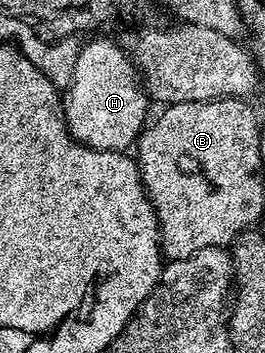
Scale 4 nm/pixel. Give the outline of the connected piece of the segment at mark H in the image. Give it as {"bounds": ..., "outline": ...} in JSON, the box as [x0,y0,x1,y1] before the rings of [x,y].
{"bounds":[63,38,151,152],"outline":[[[105,38],[86,41],[82,45],[79,61],[75,64],[75,76],[63,94],[63,105],[65,123],[76,142],[96,150],[125,152],[145,129],[151,102],[133,59],[118,43],[117,46]]]}

